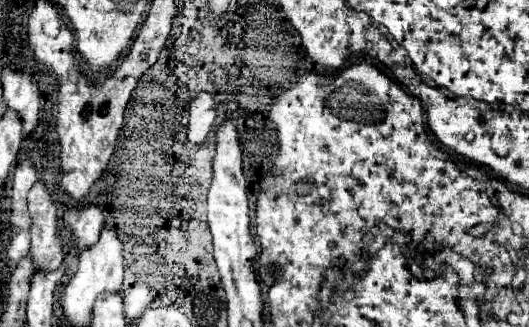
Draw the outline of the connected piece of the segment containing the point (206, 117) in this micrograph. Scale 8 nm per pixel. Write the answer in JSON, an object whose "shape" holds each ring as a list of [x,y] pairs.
{"shape":[[[212,96],[206,100],[192,100],[188,140],[194,144],[202,144],[208,132],[214,128],[214,120],[216,120],[216,102]]]}

